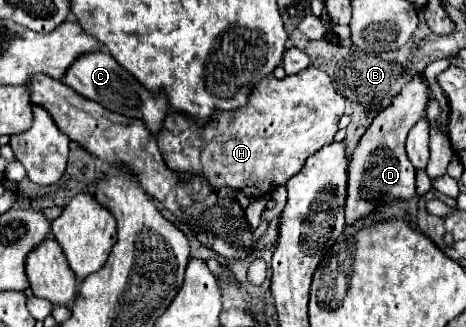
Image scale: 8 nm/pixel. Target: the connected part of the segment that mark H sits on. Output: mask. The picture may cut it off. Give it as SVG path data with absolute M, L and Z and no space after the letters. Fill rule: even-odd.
M308 66L294 76L284 76L282 80L274 78L274 74L264 76L248 96L248 102L244 106L236 110L216 110L216 114L212 114L212 118L208 118L204 124L196 124L196 120L190 120L182 112L172 110L166 116L156 140L162 158L172 172L190 176L202 174L214 192L218 192L222 186L230 186L234 190L242 190L248 198L260 198L286 184L288 178L302 170L308 156L334 142L334 136L340 130L338 122L342 114L344 98L334 90L328 74L314 66Z

